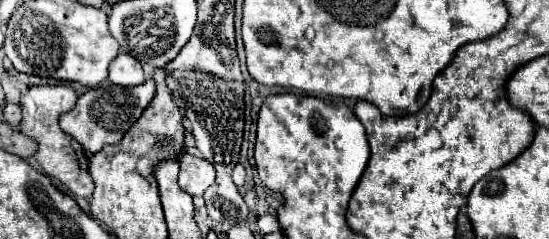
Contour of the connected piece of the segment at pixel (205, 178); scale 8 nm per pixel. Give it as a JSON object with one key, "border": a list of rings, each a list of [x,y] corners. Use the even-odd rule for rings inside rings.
{"border":[[[183,155],[179,165],[181,165],[179,185],[189,195],[193,195],[193,197],[203,195],[207,191],[207,187],[211,187],[215,183],[215,169],[205,159]]]}

